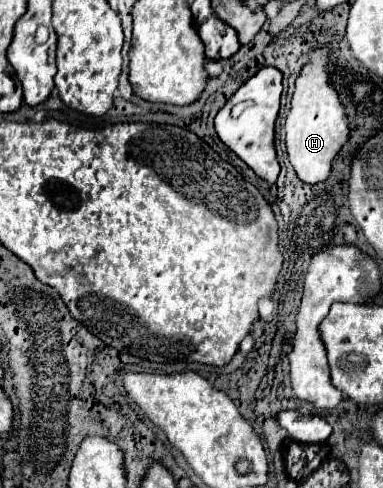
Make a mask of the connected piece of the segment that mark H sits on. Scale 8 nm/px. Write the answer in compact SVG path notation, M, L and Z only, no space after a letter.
M313 50L307 66L303 66L299 78L295 80L295 94L285 124L285 146L289 162L293 164L297 176L309 184L327 180L331 160L335 158L335 154L339 152L339 148L345 144L347 138L349 138L347 118L335 88L329 84L325 50Z

